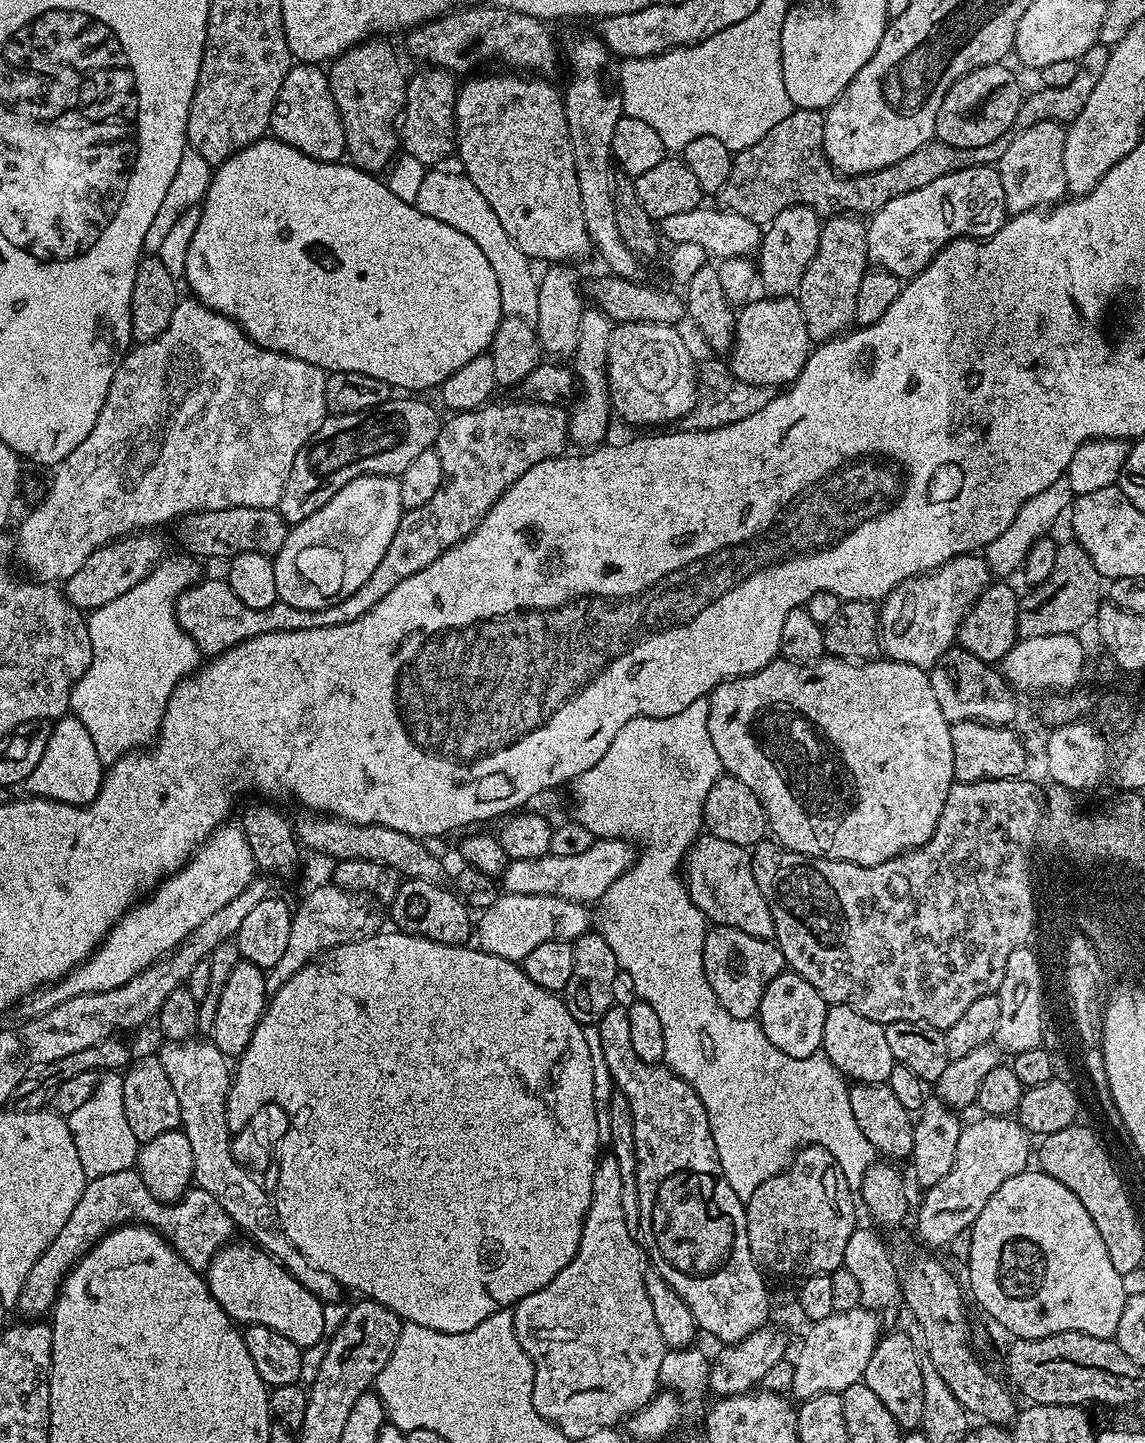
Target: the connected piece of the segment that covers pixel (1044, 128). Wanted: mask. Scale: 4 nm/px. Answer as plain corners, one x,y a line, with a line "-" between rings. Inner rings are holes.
1043,120
1029,128
1019,129
1008,140
1006,154
1002,154
998,167
1009,213
1035,212
1065,199
1068,187
1066,186
1066,169
1062,167
1062,154
1066,154
1066,128
1059,120

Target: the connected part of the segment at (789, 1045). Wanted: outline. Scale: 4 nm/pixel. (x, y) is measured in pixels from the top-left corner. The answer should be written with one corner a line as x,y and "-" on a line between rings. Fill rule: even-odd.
785,970
778,974
762,994
758,1023
766,1038
782,1054
790,1054
790,1058
810,1058
821,1051
826,1030
826,1014
830,1005
802,978
797,972

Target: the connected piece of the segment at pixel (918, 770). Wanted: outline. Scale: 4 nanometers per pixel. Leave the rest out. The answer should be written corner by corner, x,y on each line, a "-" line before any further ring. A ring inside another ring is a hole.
824,654
815,661
816,676
811,667
801,666
788,659
777,658
752,676
738,676
723,680
717,688
708,693
708,729
710,742
718,750
721,769
727,775
744,782
757,795
764,807
767,827
774,834
775,843
789,848
803,856
815,856
817,860
849,860
858,866
878,866
895,856
921,848
934,834
938,818
946,806
948,792
956,780
954,774
954,746
952,745
952,724
942,714
934,686
930,686
928,672
913,664
903,664
897,660
877,658
864,663
840,660
836,656

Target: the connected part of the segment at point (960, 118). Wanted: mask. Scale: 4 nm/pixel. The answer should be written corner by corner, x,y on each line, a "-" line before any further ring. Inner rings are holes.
998,63
987,64
978,70
970,70
970,74
958,78
958,82
954,82
950,90
946,90
946,98
942,98
942,106
938,110
935,139
955,148
977,148
995,140
1005,139
1013,131
1018,118
1022,91
1020,92
1019,82
1012,77
1011,70
1004,67
1003,63

